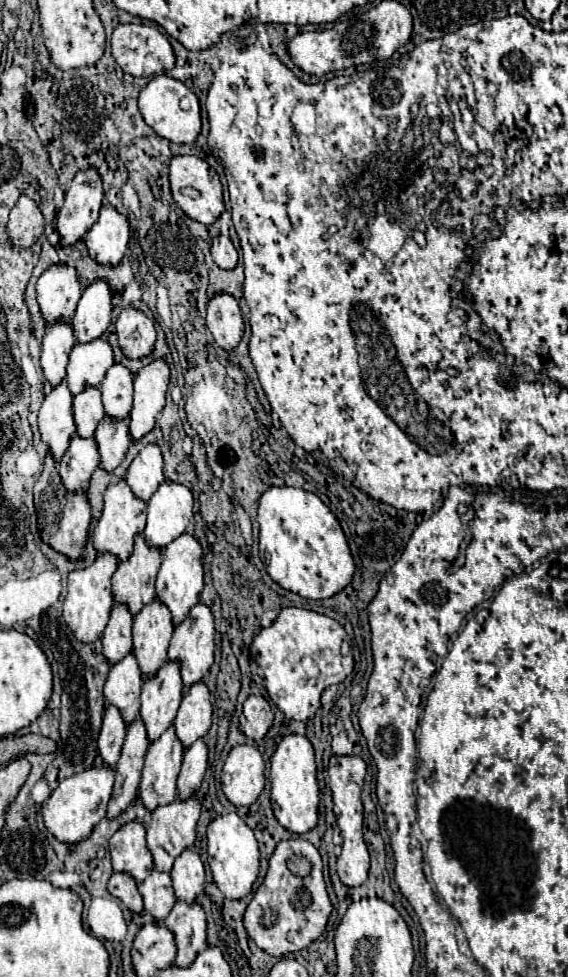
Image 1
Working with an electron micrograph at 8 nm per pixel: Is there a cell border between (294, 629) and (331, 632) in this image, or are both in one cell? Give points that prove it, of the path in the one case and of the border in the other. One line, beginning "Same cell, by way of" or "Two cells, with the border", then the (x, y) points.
Same cell, by way of (311, 637)

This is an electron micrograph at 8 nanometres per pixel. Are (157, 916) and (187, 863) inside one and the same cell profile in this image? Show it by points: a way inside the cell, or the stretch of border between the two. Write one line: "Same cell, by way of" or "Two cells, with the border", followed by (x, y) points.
Two cells, with the border (170, 873), (176, 902)

